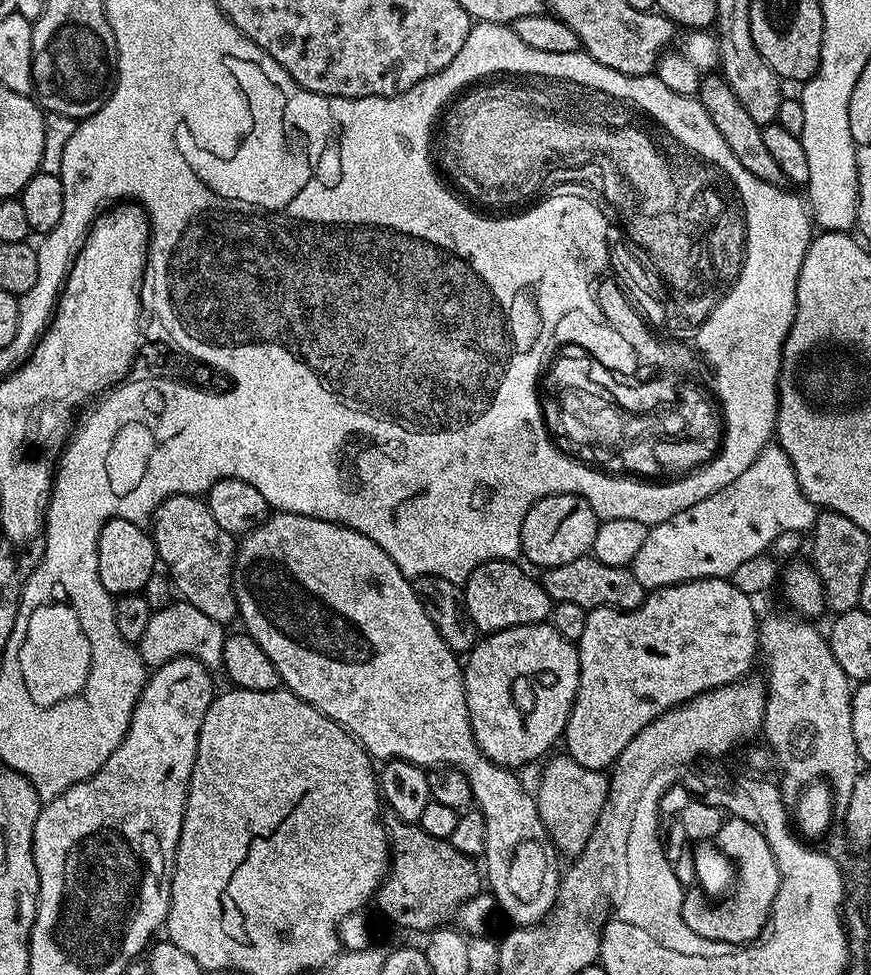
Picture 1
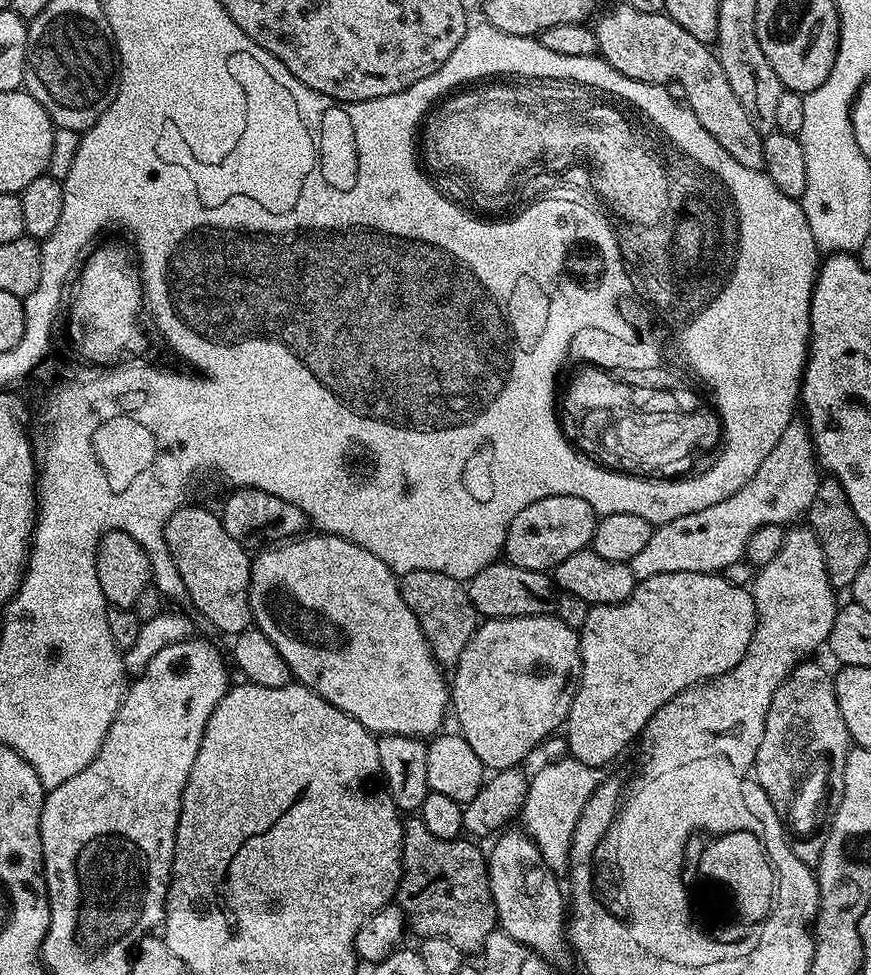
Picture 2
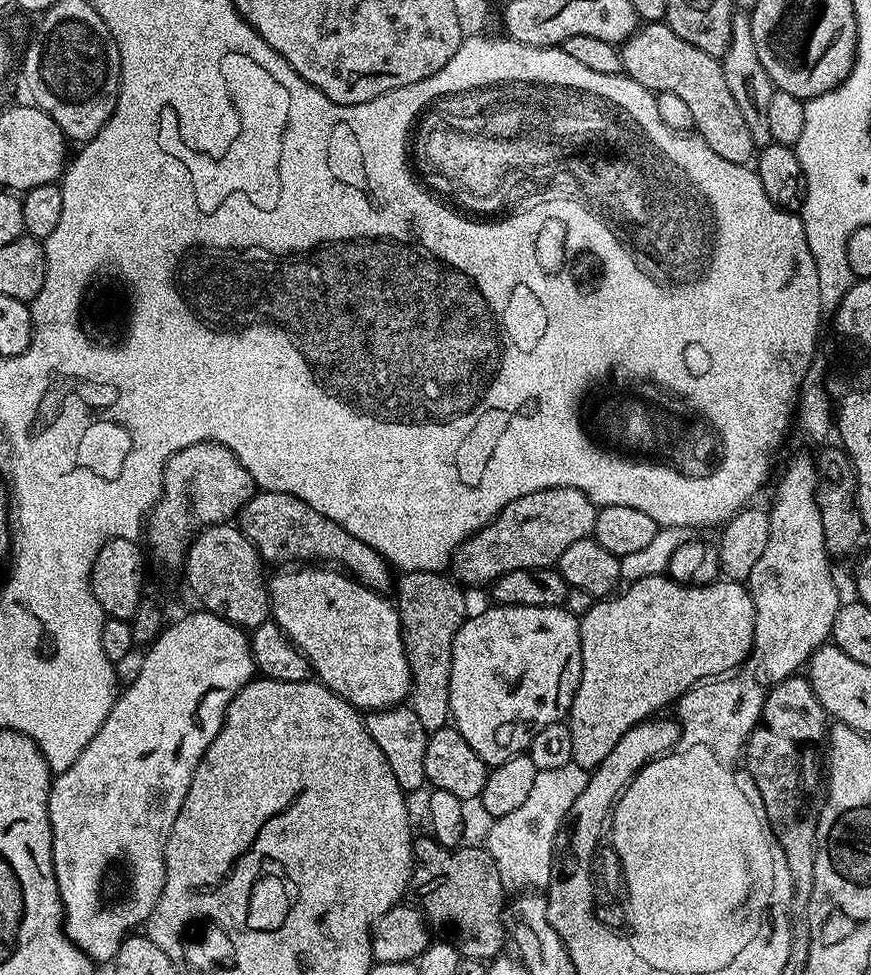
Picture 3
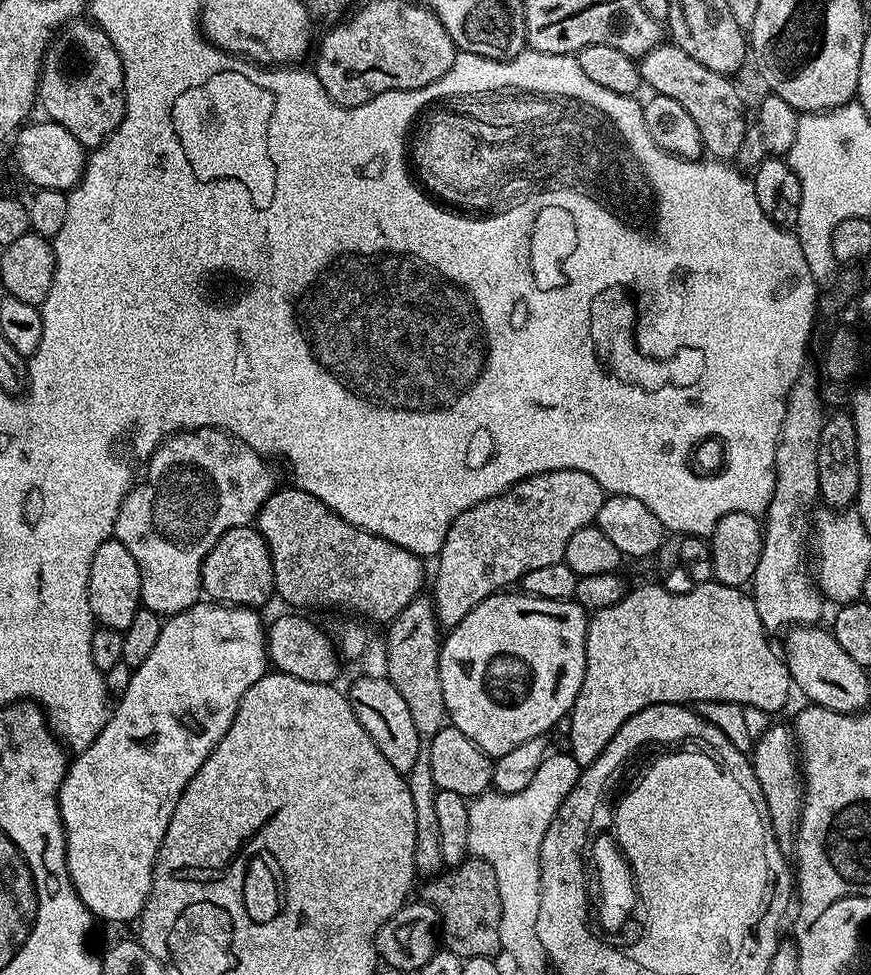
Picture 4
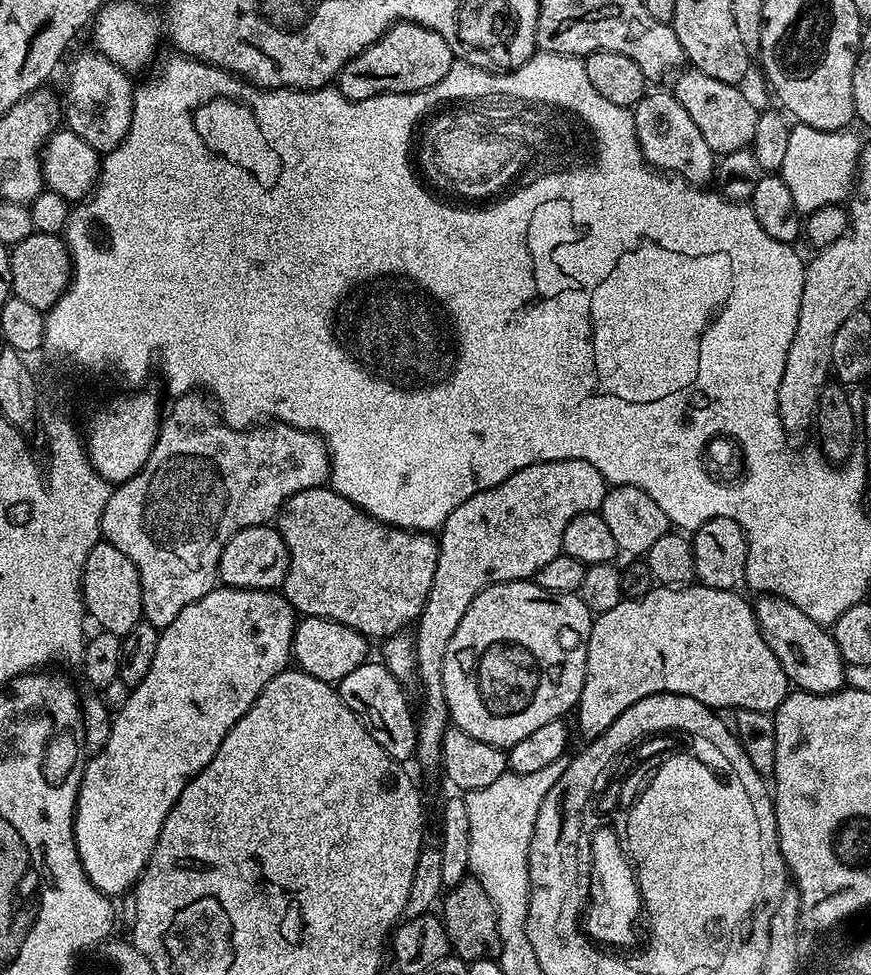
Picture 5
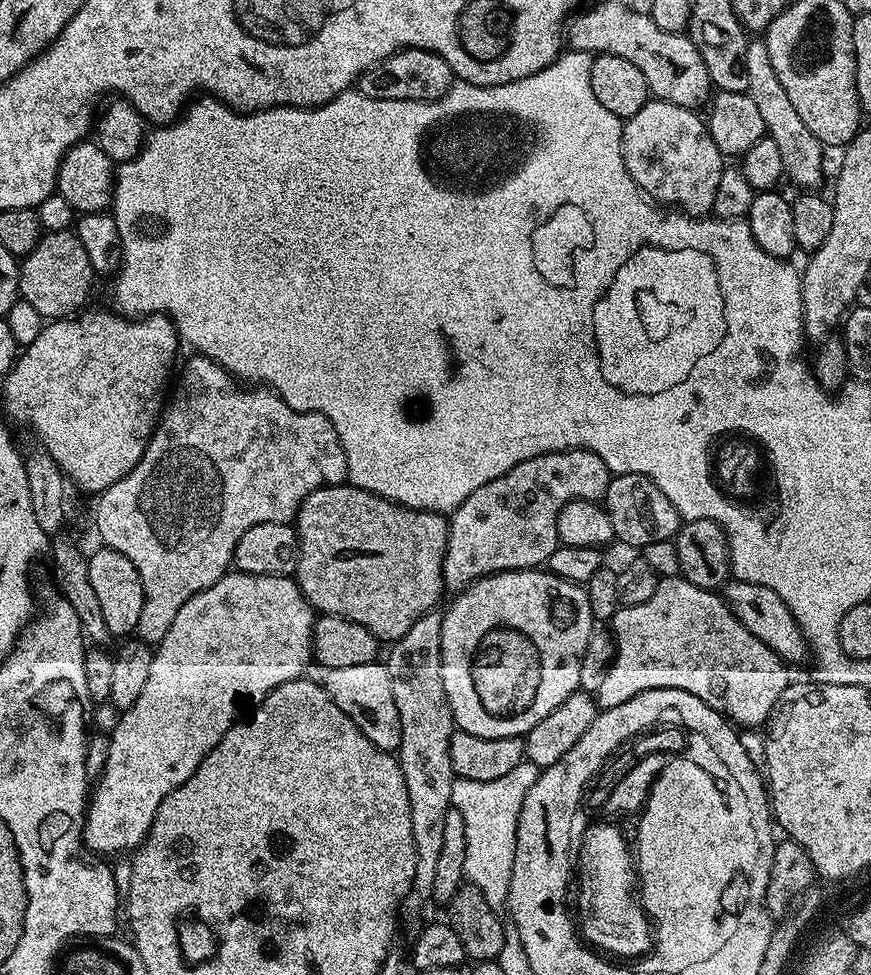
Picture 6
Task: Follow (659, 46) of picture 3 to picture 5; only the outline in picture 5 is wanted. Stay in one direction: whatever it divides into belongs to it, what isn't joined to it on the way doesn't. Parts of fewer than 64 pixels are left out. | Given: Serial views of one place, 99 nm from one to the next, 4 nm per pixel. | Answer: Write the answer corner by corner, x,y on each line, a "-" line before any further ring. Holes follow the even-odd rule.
689,67
687,71
679,73
681,76
677,78
676,85
670,88
670,92
693,118
694,126
698,126
702,138
706,138
706,146
710,146
717,157
749,147
754,138
754,129
758,126
760,112
748,101
743,87
718,82
718,78
710,78
710,74
702,74
694,67

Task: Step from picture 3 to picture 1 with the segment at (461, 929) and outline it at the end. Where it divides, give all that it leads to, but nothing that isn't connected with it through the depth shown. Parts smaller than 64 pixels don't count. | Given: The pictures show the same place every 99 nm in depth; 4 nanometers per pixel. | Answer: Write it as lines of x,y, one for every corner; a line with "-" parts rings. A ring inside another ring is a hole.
388,814
384,816
384,827
388,830
390,867
375,894
374,904
384,911
386,919
412,932
427,934
433,928
445,927
451,921
448,919
453,919
462,905
481,891
482,872
477,861
454,850
449,840
426,834
419,824
407,824

